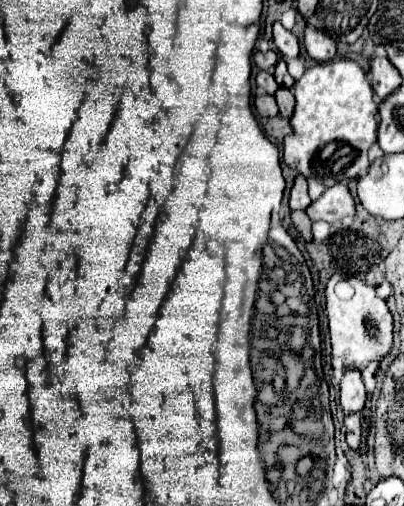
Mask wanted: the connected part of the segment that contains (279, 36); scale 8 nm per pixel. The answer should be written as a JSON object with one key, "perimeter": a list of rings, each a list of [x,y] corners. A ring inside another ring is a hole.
{"perimeter":[[[281,23],[273,25],[273,43],[277,45],[277,49],[283,57],[299,57],[301,49],[299,49],[297,37],[291,31],[287,31]]]}

